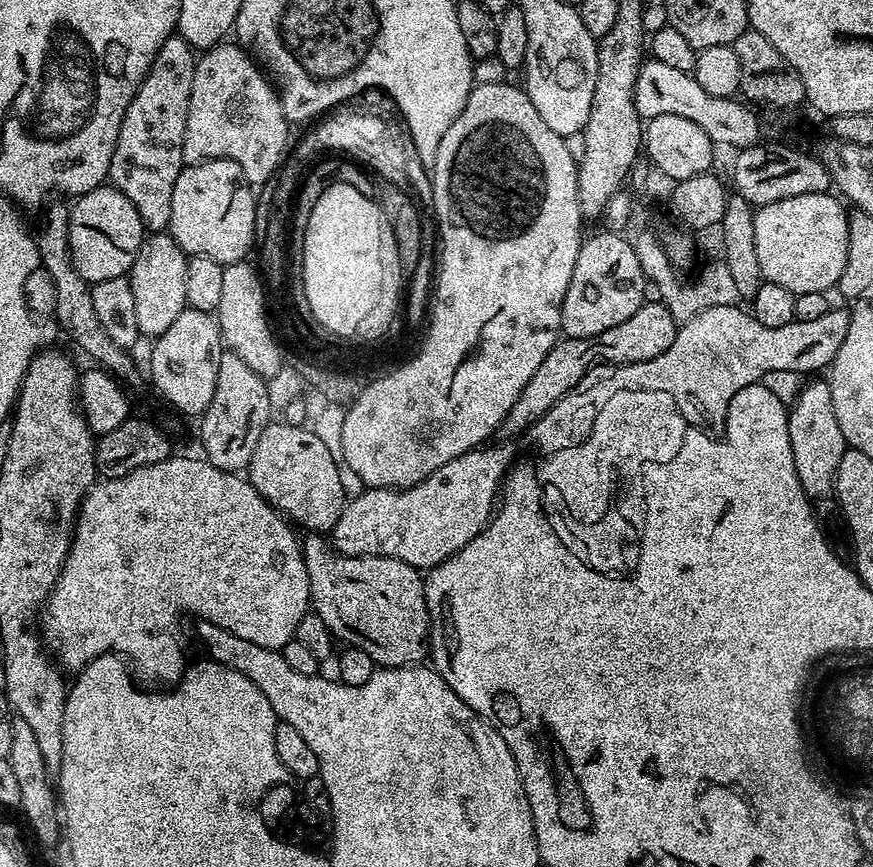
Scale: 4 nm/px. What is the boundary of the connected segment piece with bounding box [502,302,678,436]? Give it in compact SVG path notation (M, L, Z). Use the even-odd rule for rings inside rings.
M646 302L626 322L621 322L619 326L614 326L614 330L602 330L602 334L591 336L590 338L574 338L569 340L561 338L556 345L542 358L542 366L534 370L534 378L526 382L518 402L510 406L510 414L504 419L502 432L508 436L516 436L520 431L527 429L536 423L538 418L542 418L569 392L581 387L584 375L601 360L606 366L623 366L626 364L637 364L646 362L650 358L658 358L662 350L670 350L670 342L674 342L678 323L661 302Z

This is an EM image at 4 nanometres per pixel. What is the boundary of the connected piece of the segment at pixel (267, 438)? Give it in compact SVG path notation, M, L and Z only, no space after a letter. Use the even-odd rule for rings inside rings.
M269 422L266 430L262 430L262 438L258 438L258 446L254 446L254 458L246 469L246 479L252 483L254 490L293 525L301 524L312 534L331 533L332 527L342 518L342 510L346 497L342 490L342 481L338 479L338 466L334 466L334 458L330 458L330 450L318 439L318 434L311 427L290 425L285 422Z

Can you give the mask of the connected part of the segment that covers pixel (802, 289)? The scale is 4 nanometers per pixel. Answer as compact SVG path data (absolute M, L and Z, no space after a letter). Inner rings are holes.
M828 192L798 194L794 198L782 198L778 202L761 204L755 209L754 250L758 250L760 275L767 283L786 286L786 290L795 292L797 296L811 292L827 293L828 288L835 289L839 285L840 275L848 257L850 212L835 195L833 196Z

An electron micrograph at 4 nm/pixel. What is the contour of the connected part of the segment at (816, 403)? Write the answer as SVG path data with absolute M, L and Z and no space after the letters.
M812 378L801 387L788 408L788 429L790 430L790 450L794 450L794 470L798 470L798 482L810 498L824 496L833 491L836 483L838 462L842 462L846 445L842 438L842 429L838 427L838 418L834 418L834 406L830 398L830 386L827 379Z

